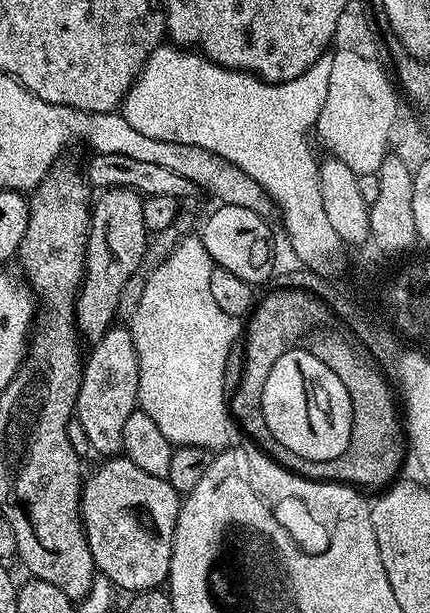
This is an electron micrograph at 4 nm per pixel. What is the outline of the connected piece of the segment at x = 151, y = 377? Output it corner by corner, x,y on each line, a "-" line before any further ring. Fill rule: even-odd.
186,237
177,244
177,247
165,259
160,260
156,264
157,267
153,272
148,272
145,280
145,288
143,289
143,299
139,303
138,312
135,313
131,322
131,330
133,340
135,341
135,349
139,357
139,393
137,394
137,402
140,410
147,413
147,417
151,417
151,421
155,421
155,425
159,425
159,429
163,432
163,437
167,437
167,441
176,446
183,445
203,445
208,451
220,453
230,446
229,443
233,439
233,426
235,420
227,410
227,387
225,391
225,362
229,359
229,350
233,347
233,342
242,334
242,324
235,317
231,317
227,313
223,313
223,309
219,309
219,305
215,305
215,297
211,297
211,273
214,269
213,258
207,253
207,249
203,245
203,241
199,237

